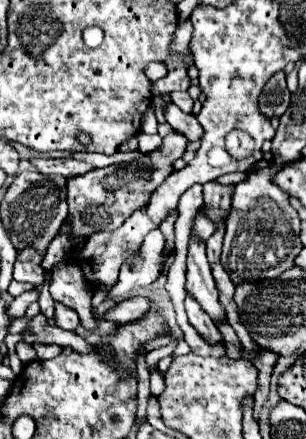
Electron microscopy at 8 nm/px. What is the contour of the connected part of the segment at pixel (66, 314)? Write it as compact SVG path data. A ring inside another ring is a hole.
M56 302L54 304L56 310L54 310L54 322L58 328L64 328L64 330L76 330L80 320L78 320L78 314L74 310L70 310L68 306Z

